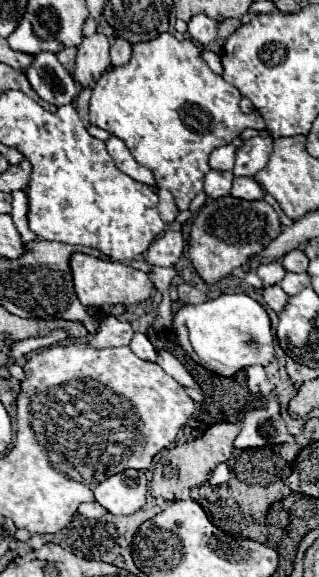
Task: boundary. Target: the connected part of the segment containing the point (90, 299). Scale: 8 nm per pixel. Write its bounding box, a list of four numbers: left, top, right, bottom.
[71,254,153,308]

